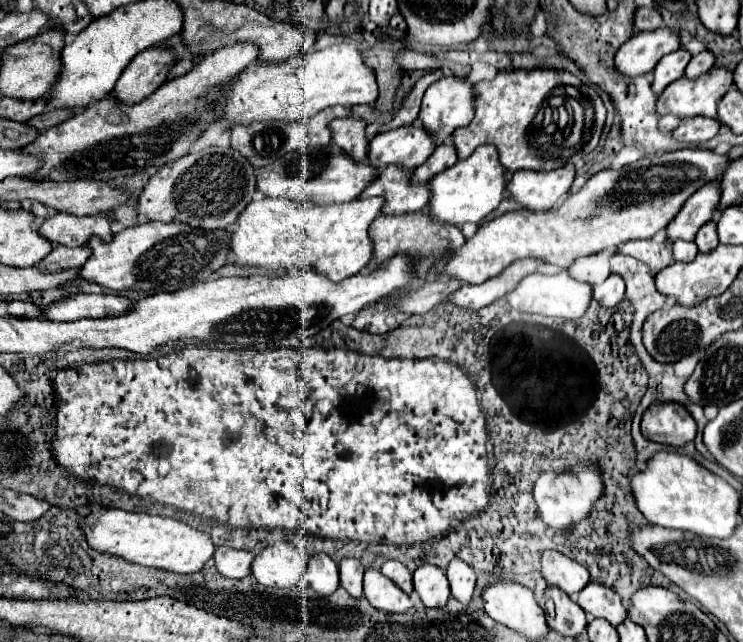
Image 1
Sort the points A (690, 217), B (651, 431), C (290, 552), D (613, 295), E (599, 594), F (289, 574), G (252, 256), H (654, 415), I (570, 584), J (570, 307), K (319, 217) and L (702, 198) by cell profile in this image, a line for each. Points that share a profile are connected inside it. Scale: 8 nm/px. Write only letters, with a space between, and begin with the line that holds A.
A L
B H
C F
D
E
G K
I
J

